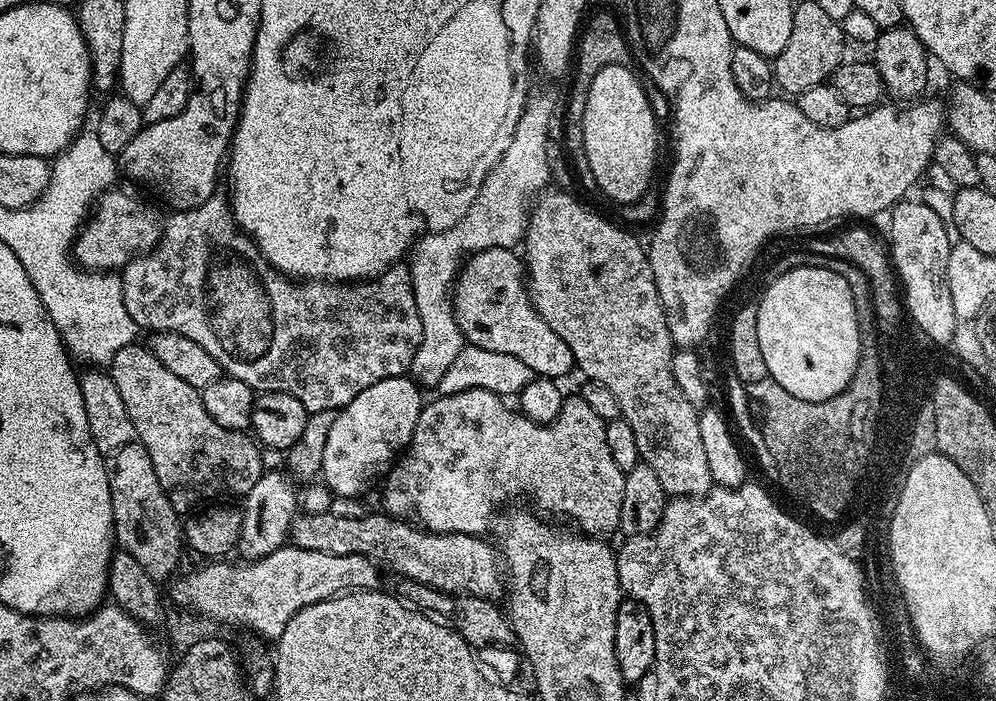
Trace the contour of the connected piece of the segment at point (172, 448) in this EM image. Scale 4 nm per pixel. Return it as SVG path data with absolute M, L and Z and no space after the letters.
M140 342L122 346L122 350L114 354L110 375L114 386L118 386L118 394L122 394L126 414L130 414L134 430L138 430L138 438L142 438L142 446L146 446L146 454L150 454L150 462L154 462L154 474L158 474L158 482L162 482L162 490L166 490L166 498L170 498L176 512L191 513L199 500L212 502L216 500L215 496L243 498L248 495L254 482L258 482L266 468L260 461L261 449L247 431L235 432L226 430L226 426L218 426L218 422L214 422L214 418L206 414L199 388L190 386L190 382L182 382L182 378L177 378L171 370L166 370L166 366L162 366L162 362L154 358L152 349Z

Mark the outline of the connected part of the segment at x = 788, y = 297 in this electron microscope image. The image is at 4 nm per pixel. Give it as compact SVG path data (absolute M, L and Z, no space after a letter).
M817 264L790 268L779 274L781 276L765 290L760 304L755 305L756 317L758 318L758 346L762 350L762 359L766 361L769 377L774 382L778 382L778 386L782 386L782 390L790 390L790 394L794 394L794 398L802 398L806 402L822 402L826 398L834 398L838 394L842 394L842 390L848 388L848 383L856 377L856 367L860 364L862 343L860 344L860 320L856 317L858 315L856 299L850 294L850 286L846 286L846 278L834 274L834 270L829 268L819 268Z

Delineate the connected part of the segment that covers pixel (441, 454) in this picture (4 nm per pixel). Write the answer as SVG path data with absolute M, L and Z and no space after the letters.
M475 388L474 390L466 390L462 394L450 394L449 396L441 396L437 395L435 397L436 400L432 400L423 405L421 407L420 413L418 414L418 422L414 426L414 434L412 435L412 442L410 447L393 463L390 471L387 473L386 479L383 481L384 484L384 505L382 505L383 511L387 513L387 515L393 518L413 518L412 516L417 516L418 519L421 520L419 523L423 525L427 531L430 532L461 532L462 534L470 534L471 536L480 536L484 534L484 531L489 528L493 523L492 520L492 511L495 510L499 504L504 504L507 500L512 500L515 496L533 496L536 499L536 504L538 507L542 508L546 512L553 512L556 516L565 516L568 520L573 520L575 527L579 529L579 531L585 534L608 534L604 532L608 532L613 528L613 530L619 529L619 514L622 509L622 494L623 494L623 482L625 477L625 472L620 469L618 466L618 462L614 462L614 457L610 455L610 446L606 446L606 421L602 418L598 418L598 414L594 414L594 410L590 410L590 406L579 396L578 394L568 394L564 397L564 405L562 406L562 410L558 414L558 418L554 418L549 424L533 424L529 421L528 417L521 414L519 411L513 410L511 412L510 409L507 408L505 401L501 399L501 397L497 396L496 393L491 392L489 388Z

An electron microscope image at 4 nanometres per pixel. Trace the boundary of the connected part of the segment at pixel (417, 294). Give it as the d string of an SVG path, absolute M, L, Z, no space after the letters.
M533 95L524 105L522 118L518 118L518 126L514 130L514 138L510 138L510 146L506 146L506 154L490 170L490 174L482 182L480 193L466 210L466 214L453 228L441 232L425 232L410 249L410 267L412 270L412 285L414 286L414 302L418 302L418 318L422 318L422 342L418 346L418 354L414 354L414 362L410 369L411 379L417 385L434 386L442 382L446 369L458 358L465 346L464 335L458 330L458 322L452 309L452 290L456 277L466 257L473 252L481 252L487 248L515 249L524 239L528 231L530 205L534 198L549 187L548 175L552 168L548 165L548 135L552 132L552 100L548 96Z

